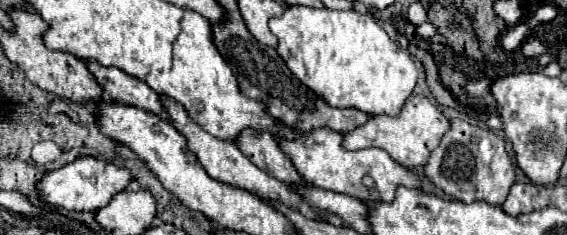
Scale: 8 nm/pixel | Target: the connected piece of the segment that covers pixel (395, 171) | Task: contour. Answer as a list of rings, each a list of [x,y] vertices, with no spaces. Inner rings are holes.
[[[312,129],[308,133],[298,133],[296,139],[276,139],[278,147],[290,157],[296,171],[312,185],[330,189],[336,193],[344,193],[350,197],[364,197],[368,189],[364,189],[362,177],[364,173],[370,173],[376,181],[376,193],[384,197],[384,201],[392,201],[396,185],[408,185],[408,187],[420,187],[420,179],[410,173],[406,167],[398,165],[384,153],[382,149],[362,149],[362,151],[348,151],[342,147],[342,135],[332,129]]]

